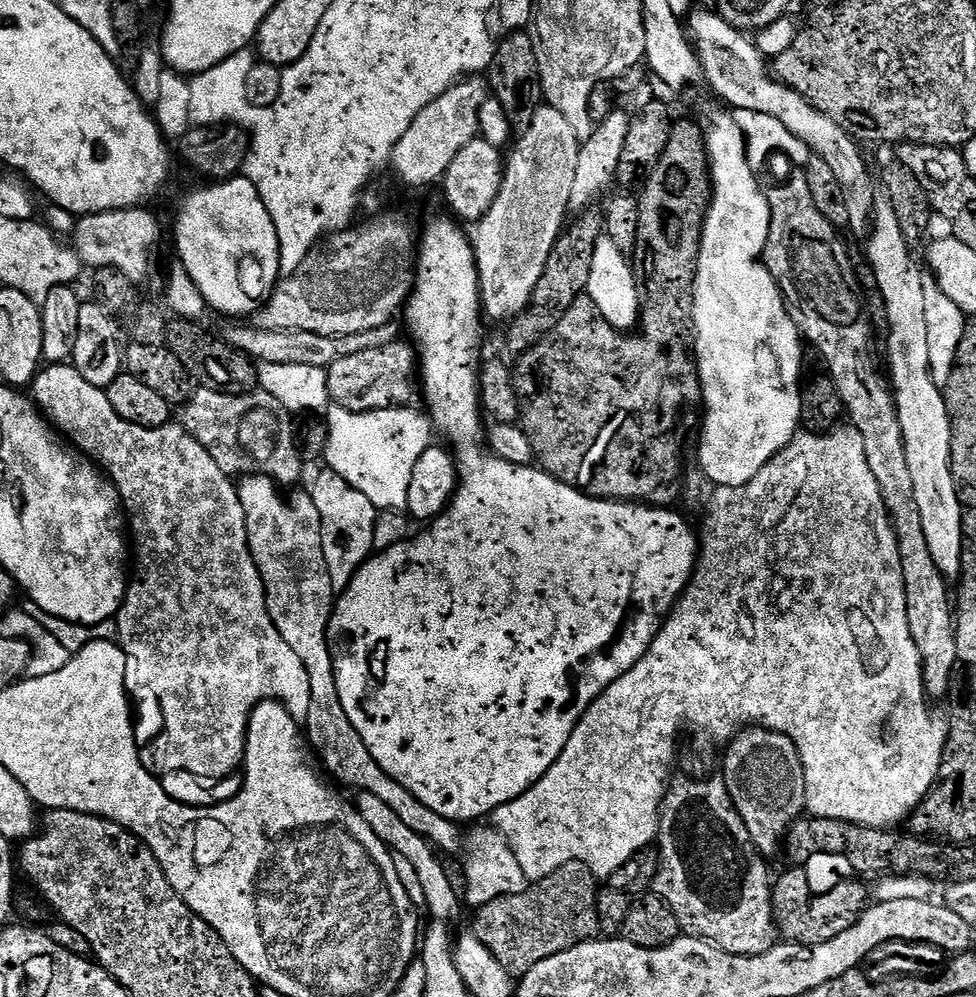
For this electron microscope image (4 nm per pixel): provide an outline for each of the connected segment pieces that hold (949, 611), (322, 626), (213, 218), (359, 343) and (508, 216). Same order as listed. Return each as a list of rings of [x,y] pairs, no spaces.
[[[803,174],[790,177],[786,184],[778,188],[769,187],[766,195],[770,206],[770,234],[764,251],[764,264],[780,287],[784,305],[801,337],[820,351],[820,356],[828,367],[825,368],[827,375],[831,376],[834,386],[838,386],[847,419],[852,419],[849,420],[851,427],[862,434],[862,446],[866,446],[866,462],[870,462],[870,471],[878,482],[878,490],[882,490],[882,502],[886,506],[898,542],[898,558],[902,562],[902,582],[906,590],[906,622],[910,626],[910,638],[914,638],[914,646],[918,646],[924,687],[933,697],[947,697],[954,683],[958,658],[954,600],[951,595],[948,597],[949,581],[934,564],[929,543],[923,534],[922,514],[918,514],[918,502],[914,502],[914,481],[910,478],[910,465],[906,463],[906,446],[896,413],[895,399],[885,377],[872,376],[872,324],[860,313],[860,296],[856,293],[856,272],[852,269],[852,260],[840,241],[841,233],[833,224],[826,222],[818,206],[814,206],[814,198],[810,198],[810,186]]]
[[[251,473],[237,483],[239,501],[246,518],[246,534],[248,535],[250,554],[258,566],[260,577],[264,583],[268,613],[278,630],[278,634],[282,634],[286,646],[290,646],[290,650],[294,650],[294,654],[298,654],[298,658],[302,658],[302,666],[306,666],[306,674],[310,674],[310,694],[308,695],[310,714],[306,721],[307,743],[315,751],[316,748],[320,751],[320,760],[324,763],[325,768],[323,771],[325,773],[328,771],[338,783],[345,784],[348,788],[356,788],[357,793],[374,794],[374,798],[386,802],[386,806],[390,806],[390,810],[394,810],[394,814],[398,814],[398,818],[402,818],[402,822],[406,822],[406,826],[410,826],[410,830],[414,830],[414,834],[418,834],[423,840],[428,841],[433,848],[441,853],[456,852],[462,848],[461,825],[457,821],[442,818],[442,814],[434,814],[434,810],[430,810],[430,806],[422,806],[422,802],[418,802],[418,798],[414,798],[414,794],[410,794],[410,790],[406,790],[406,786],[391,780],[378,766],[378,762],[374,762],[374,758],[370,754],[370,750],[366,750],[358,730],[354,730],[350,718],[346,718],[346,710],[342,710],[342,702],[338,698],[338,686],[332,669],[332,655],[328,649],[328,619],[332,617],[334,593],[326,559],[323,557],[320,514],[314,505],[311,493],[298,492],[286,503],[278,491],[280,490],[276,482],[260,473]]]
[[[241,174],[230,180],[213,183],[212,188],[196,188],[176,212],[176,252],[184,273],[194,282],[209,309],[224,316],[251,317],[272,295],[282,276],[278,230],[258,194],[254,182]]]
[[[393,322],[384,324],[374,330],[366,330],[362,334],[346,334],[345,336],[322,336],[320,334],[310,334],[309,332],[262,330],[245,326],[236,329],[230,343],[233,348],[237,348],[242,355],[257,365],[273,363],[276,366],[302,366],[327,369],[338,358],[347,358],[350,354],[358,354],[358,350],[370,350],[378,346],[397,343],[396,336],[402,332],[401,325]]]
[[[550,106],[537,108],[534,118],[519,136],[515,141],[516,149],[514,144],[507,153],[504,181],[498,190],[498,198],[494,198],[494,206],[490,206],[490,210],[475,225],[476,236],[474,232],[482,312],[487,319],[489,316],[492,320],[504,320],[503,322],[515,320],[521,312],[528,309],[534,286],[538,286],[538,278],[542,278],[542,270],[546,270],[546,262],[554,250],[556,240],[566,228],[564,215],[569,215],[570,212],[570,190],[574,186],[574,174],[578,170],[578,154],[582,143],[574,134],[570,122],[566,122],[566,118],[562,118],[562,114]]]

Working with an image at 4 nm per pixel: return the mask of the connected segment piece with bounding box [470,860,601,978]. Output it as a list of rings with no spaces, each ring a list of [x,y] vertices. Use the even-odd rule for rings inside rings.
[[[575,860],[554,870],[554,874],[535,881],[522,894],[503,896],[486,906],[475,909],[476,921],[470,928],[509,974],[513,978],[519,978],[526,975],[534,966],[538,966],[538,962],[554,954],[562,954],[579,944],[585,944],[588,940],[595,940],[601,935],[596,901],[597,891],[598,881],[590,866]]]

